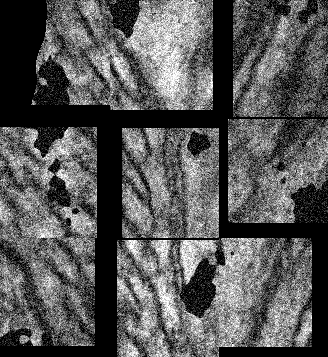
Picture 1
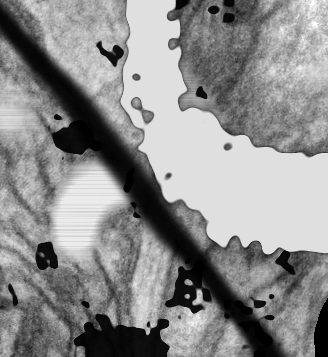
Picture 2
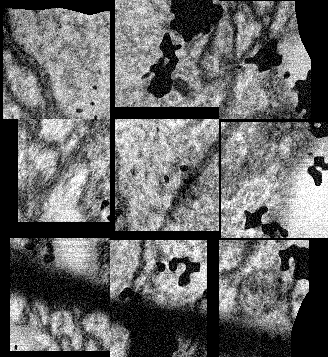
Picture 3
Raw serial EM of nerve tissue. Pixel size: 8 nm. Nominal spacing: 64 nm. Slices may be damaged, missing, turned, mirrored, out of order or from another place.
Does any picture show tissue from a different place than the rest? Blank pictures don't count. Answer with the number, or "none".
none

